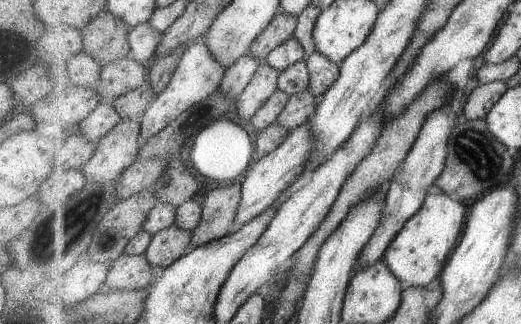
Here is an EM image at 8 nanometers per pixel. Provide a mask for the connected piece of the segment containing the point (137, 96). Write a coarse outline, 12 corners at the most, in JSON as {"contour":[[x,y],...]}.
{"contour":[[149,81],[112,102],[123,120],[141,123],[154,98]]}

